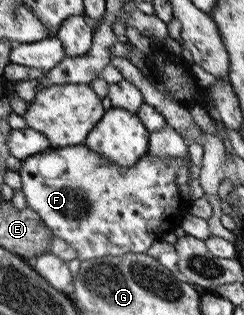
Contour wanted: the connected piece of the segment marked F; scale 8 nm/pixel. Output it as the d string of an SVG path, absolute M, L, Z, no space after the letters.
M83 143L62 148L49 147L27 157L22 160L18 173L28 207L39 214L53 235L73 245L79 252L79 259L85 261L103 256L147 252L153 241L162 238L167 230L181 225L192 203L190 167L191 160L158 158L148 151L135 162L135 167L125 169L102 158L100 153Z

